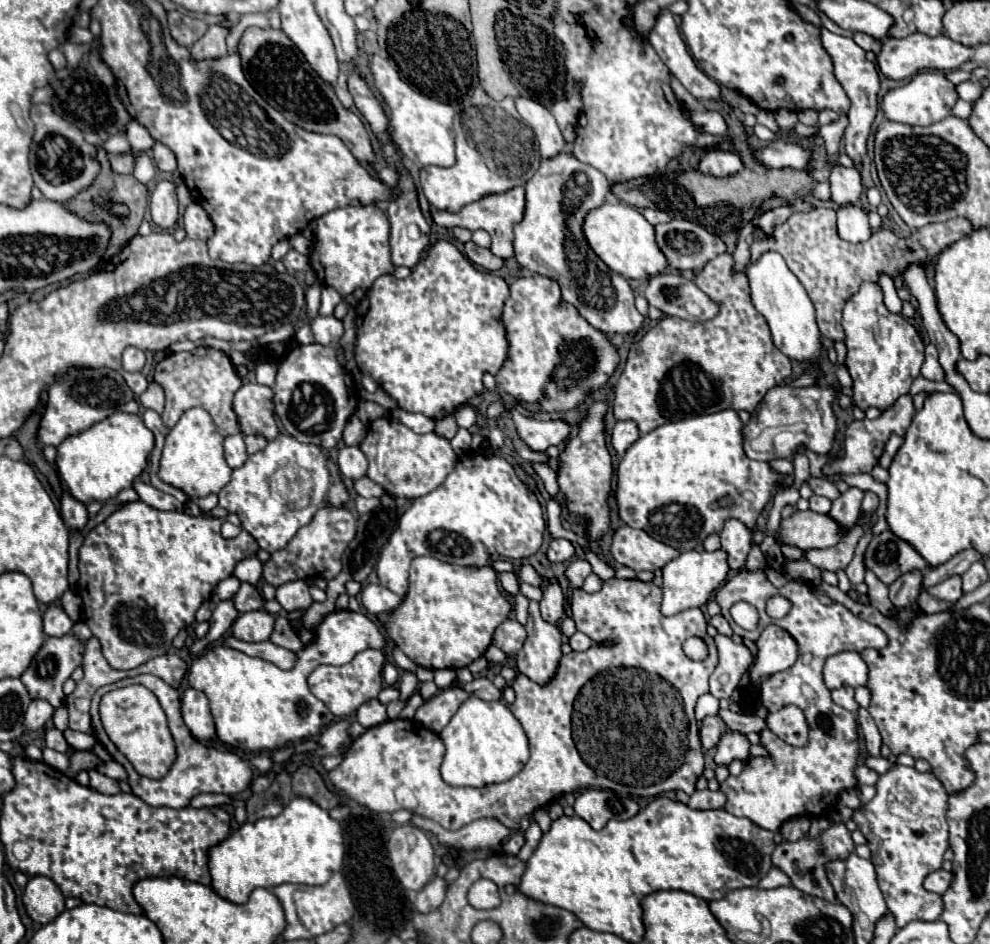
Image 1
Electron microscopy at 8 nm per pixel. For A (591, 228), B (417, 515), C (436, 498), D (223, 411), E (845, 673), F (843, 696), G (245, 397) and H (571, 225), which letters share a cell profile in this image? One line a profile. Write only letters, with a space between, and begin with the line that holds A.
A
B C
D
E
F
G
H

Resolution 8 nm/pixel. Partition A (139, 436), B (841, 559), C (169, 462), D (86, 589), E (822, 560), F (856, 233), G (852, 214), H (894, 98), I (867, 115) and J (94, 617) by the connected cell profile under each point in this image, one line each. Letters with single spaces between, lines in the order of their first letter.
A
B E
C
D J
F G
H
I

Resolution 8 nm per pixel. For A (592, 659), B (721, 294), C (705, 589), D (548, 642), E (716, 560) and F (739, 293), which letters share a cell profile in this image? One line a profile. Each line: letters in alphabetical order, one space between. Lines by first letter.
A
B F
C E
D

